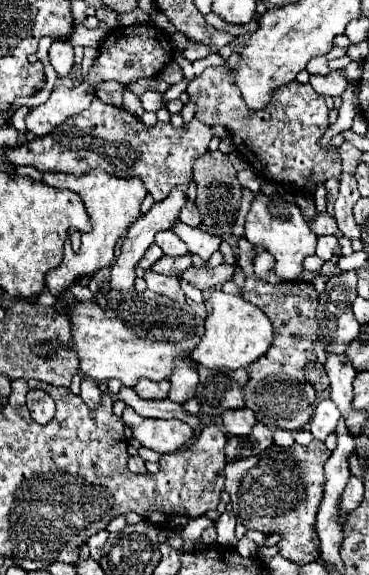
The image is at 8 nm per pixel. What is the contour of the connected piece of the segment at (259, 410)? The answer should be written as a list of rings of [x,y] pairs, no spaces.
[[[240,238],[238,242],[238,268],[246,276],[246,284],[242,290],[242,298],[250,304],[258,306],[272,322],[274,340],[260,360],[252,362],[248,372],[248,384],[244,386],[244,404],[250,408],[258,422],[266,424],[268,428],[282,428],[282,430],[302,430],[314,412],[316,406],[316,390],[304,378],[304,366],[316,360],[314,342],[316,342],[316,306],[318,306],[318,292],[312,284],[294,280],[282,284],[264,282],[254,274],[254,248],[246,244],[248,240]]]

